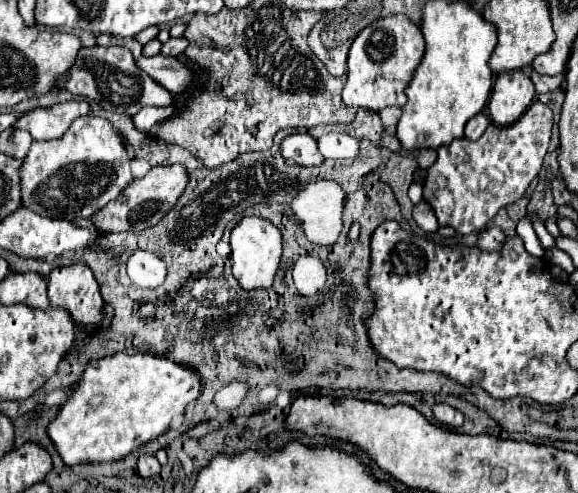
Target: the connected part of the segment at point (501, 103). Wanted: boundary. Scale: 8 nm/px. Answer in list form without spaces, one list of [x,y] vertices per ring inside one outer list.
[[[521,70],[503,72],[497,76],[489,98],[489,116],[495,124],[513,124],[533,102],[535,86]]]

